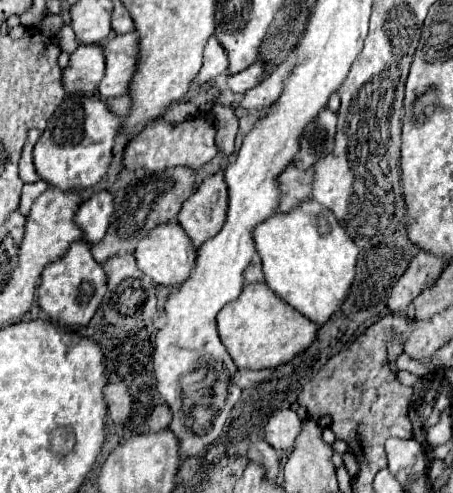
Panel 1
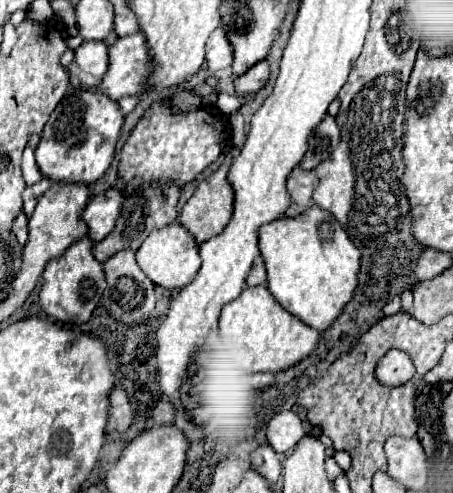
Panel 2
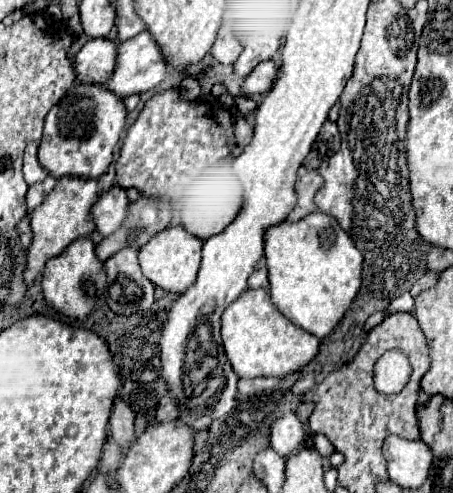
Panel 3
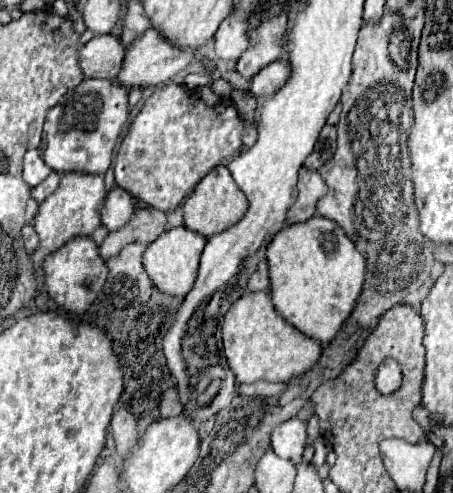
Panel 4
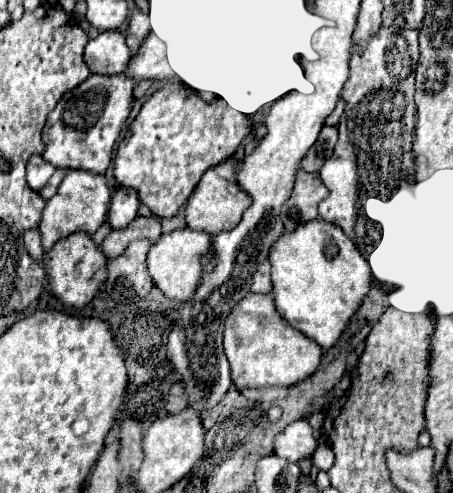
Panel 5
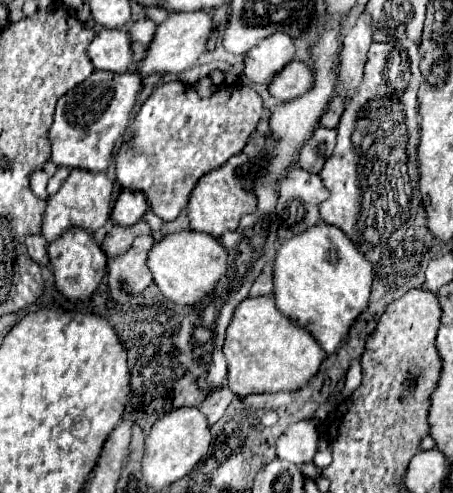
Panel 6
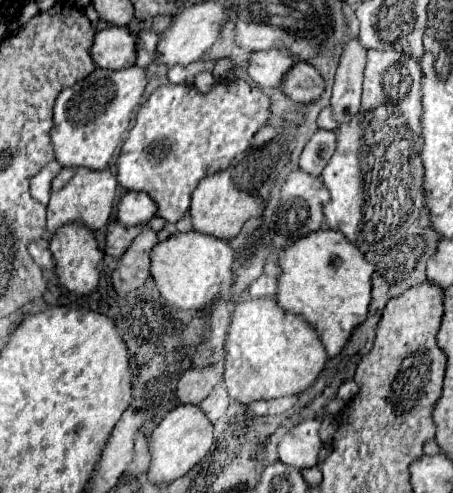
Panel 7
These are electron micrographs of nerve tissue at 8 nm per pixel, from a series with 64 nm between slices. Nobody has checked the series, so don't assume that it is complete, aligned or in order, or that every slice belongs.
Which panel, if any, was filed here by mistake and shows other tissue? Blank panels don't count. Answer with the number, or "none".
none

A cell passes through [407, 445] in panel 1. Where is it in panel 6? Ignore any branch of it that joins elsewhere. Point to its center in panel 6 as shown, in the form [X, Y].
[428, 472]

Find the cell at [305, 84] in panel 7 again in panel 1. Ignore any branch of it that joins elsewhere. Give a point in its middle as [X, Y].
[252, 77]

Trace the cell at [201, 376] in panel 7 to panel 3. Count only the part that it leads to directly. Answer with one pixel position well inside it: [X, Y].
[168, 410]

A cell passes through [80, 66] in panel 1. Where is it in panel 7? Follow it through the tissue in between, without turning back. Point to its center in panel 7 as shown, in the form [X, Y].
[115, 47]

